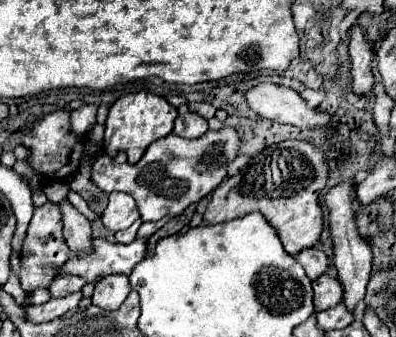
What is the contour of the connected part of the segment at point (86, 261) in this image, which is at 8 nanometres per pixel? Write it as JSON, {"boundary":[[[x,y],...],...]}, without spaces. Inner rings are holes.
{"boundary":[[[94,239],[94,253],[86,257],[70,259],[62,265],[60,275],[80,275],[92,283],[98,275],[106,277],[112,273],[130,275],[132,269],[146,257],[146,239],[134,239],[128,245],[108,243],[106,239]]]}

